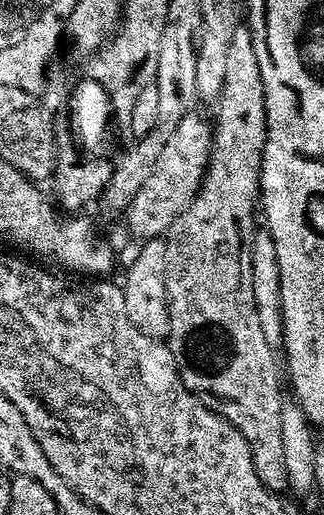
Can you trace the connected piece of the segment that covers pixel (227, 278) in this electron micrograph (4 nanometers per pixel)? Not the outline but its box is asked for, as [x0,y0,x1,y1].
[165,24,288,492]

